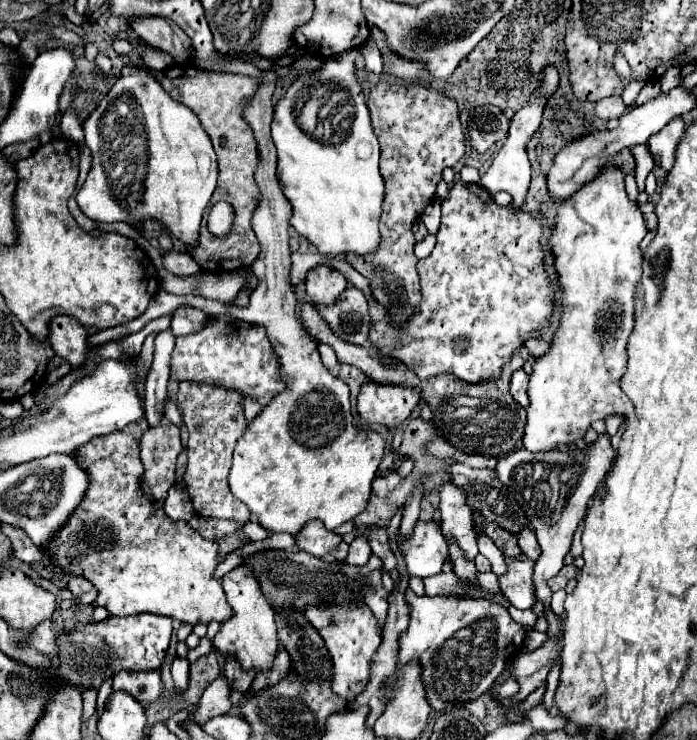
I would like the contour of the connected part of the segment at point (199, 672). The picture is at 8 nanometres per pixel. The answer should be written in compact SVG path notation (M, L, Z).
M210 653L210 655L204 655L200 657L196 663L190 665L190 685L188 685L188 691L182 693L182 697L186 699L186 703L190 705L198 705L204 689L220 675L218 671L218 661L216 661L216 655Z

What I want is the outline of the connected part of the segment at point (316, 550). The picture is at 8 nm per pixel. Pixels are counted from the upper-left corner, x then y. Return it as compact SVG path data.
M308 521L302 531L296 535L296 543L306 553L312 553L316 557L328 555L334 547L342 543L342 535L328 531L322 521Z

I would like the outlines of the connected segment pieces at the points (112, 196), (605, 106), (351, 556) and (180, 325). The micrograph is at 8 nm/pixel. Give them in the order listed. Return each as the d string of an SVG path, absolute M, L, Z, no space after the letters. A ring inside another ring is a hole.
M132 61L122 67L122 73L114 81L108 95L100 99L100 105L84 121L84 137L86 145L92 151L92 167L82 189L76 193L76 201L86 217L98 223L124 221L128 225L136 225L138 221L142 223L144 217L150 217L154 221L160 221L168 229L168 233L178 237L182 243L192 245L198 239L202 213L216 187L216 153L212 149L210 137L206 137L206 131L202 131L202 127L198 125L198 117L194 117L194 113L190 113L186 105L174 101L166 93L148 67L134 65ZM202 153L208 155L204 173L200 173L198 169L198 157Z
M606 97L596 103L596 115L606 121L622 117L624 111L626 111L626 105L624 105L622 97Z
M358 535L352 543L350 543L350 553L348 553L348 563L350 565L366 565L368 559L372 555L372 549L370 549L370 541L368 541L368 535Z
M180 305L172 313L170 329L174 335L190 335L190 333L202 329L204 321L206 321L206 313L202 313L200 309L196 309L192 305Z

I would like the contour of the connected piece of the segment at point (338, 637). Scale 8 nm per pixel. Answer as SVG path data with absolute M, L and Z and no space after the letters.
M356 605L348 607L306 607L304 611L310 625L322 635L334 663L332 691L338 697L354 701L358 693L362 693L370 681L370 665L372 657L380 645L380 633L376 625L376 617L368 607L358 609Z

